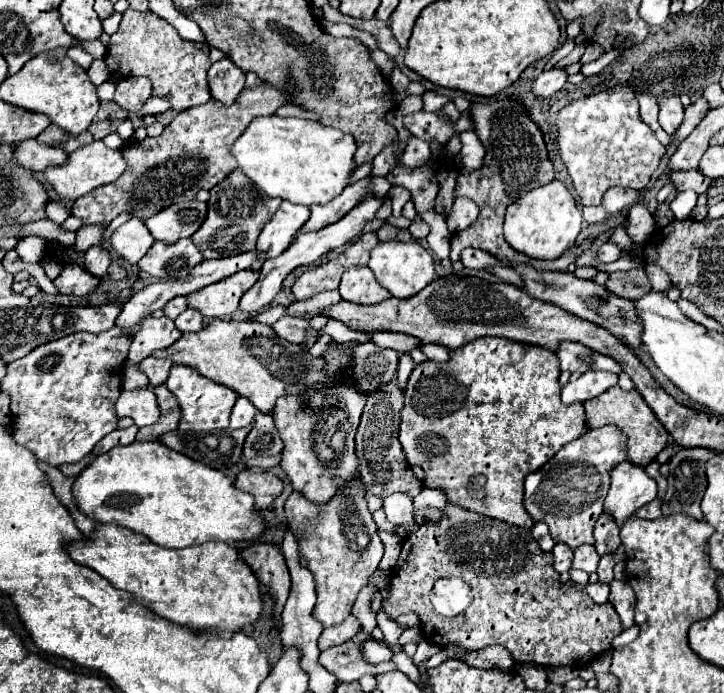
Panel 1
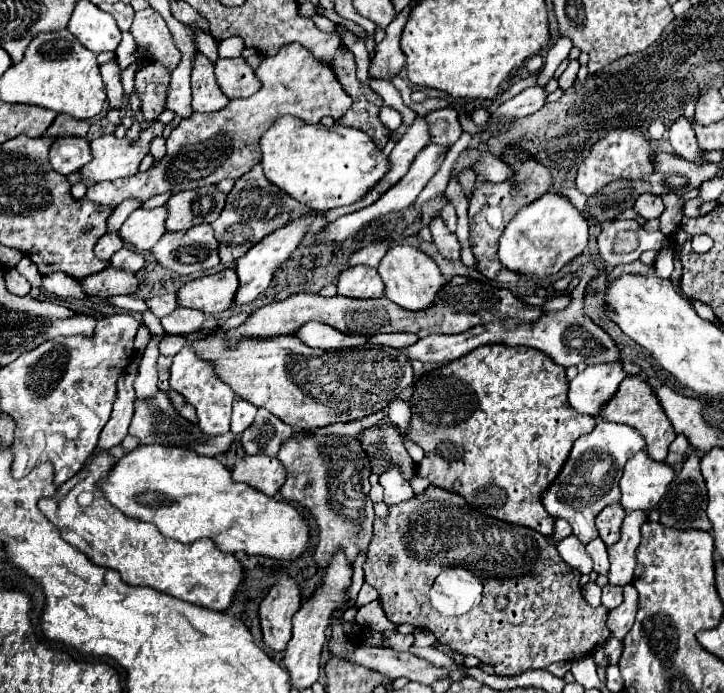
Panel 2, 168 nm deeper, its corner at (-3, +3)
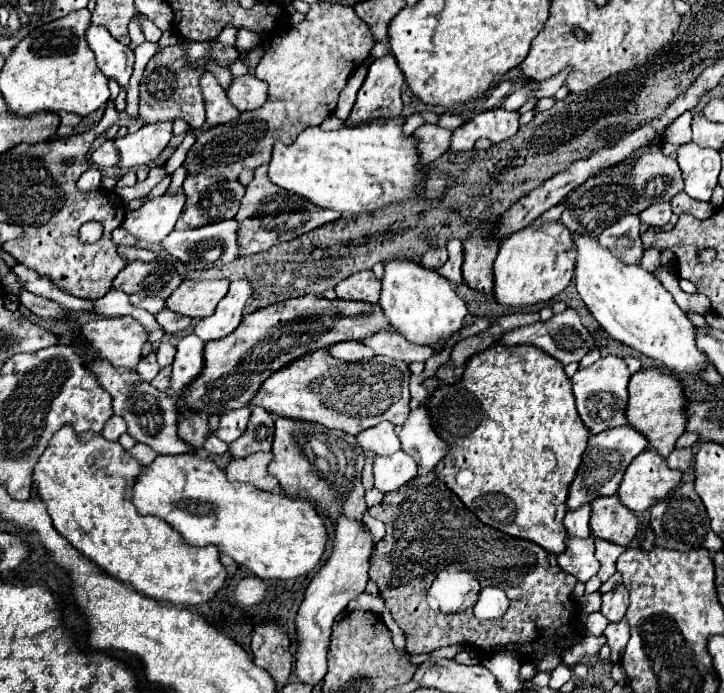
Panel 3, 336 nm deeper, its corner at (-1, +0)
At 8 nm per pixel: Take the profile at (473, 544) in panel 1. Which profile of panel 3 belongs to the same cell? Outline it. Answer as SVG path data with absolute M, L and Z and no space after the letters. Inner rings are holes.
M433 471L417 475L405 487L391 491L369 513L387 527L385 537L373 547L369 577L377 583L379 595L405 633L407 653L419 655L453 643L469 643L481 653L515 649L523 657L547 649L549 653L539 661L539 671L553 671L561 663L559 653L565 649L561 641L571 637L579 627L575 603L569 599L577 579L557 567L555 555L531 541L509 537L481 523ZM437 565L450 565L449 571L493 575L487 583L505 591L509 597L507 613L499 619L481 621L475 619L473 609L457 615L433 611L425 603L425 591L429 587L425 583L431 579L427 573L437 573Z

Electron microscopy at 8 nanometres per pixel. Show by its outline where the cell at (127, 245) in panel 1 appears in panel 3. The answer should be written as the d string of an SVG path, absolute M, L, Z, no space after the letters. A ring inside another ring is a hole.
M183 189L177 193L165 193L161 197L149 199L141 209L127 213L121 227L145 243L163 241L175 227L185 205Z

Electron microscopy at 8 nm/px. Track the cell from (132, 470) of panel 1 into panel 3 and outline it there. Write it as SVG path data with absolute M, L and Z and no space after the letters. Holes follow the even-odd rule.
M197 453L159 455L133 487L133 503L141 515L157 515L177 529L191 545L215 545L261 579L295 579L317 567L327 545L327 527L307 499L267 493L251 483L231 483L227 475L207 457Z

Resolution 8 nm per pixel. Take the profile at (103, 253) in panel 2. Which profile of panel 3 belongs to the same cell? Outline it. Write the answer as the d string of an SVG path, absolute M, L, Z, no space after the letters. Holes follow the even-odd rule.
M117 227L117 229L113 231L113 243L115 243L115 245L135 245L137 239L133 239L133 235L129 235L123 227Z

